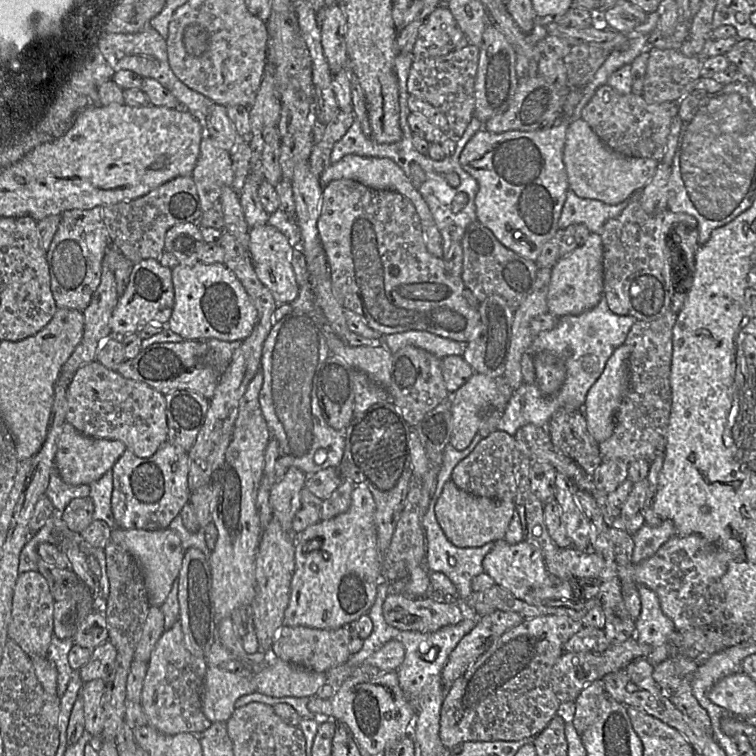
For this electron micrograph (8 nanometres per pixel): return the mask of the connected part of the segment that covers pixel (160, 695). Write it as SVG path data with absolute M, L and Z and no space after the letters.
M179 621L165 630L151 653L143 681L141 705L148 725L165 735L200 735L207 730L212 722L204 715L201 701L207 668L206 657L195 656L184 646Z

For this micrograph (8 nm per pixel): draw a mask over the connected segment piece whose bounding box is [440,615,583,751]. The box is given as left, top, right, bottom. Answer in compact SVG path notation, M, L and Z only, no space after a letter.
M566 615L525 619L498 638L488 650L446 690L440 720L440 738L450 751L465 742L519 741L534 738L557 715L562 706L552 684L552 669L565 652L564 644L581 628L582 622Z

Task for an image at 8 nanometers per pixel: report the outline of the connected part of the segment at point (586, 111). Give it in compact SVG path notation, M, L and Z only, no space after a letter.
M604 84L583 107L581 119L612 151L626 157L649 158L660 162L665 155L671 123L677 114L678 102L649 104L641 95L632 92L620 94L608 84Z

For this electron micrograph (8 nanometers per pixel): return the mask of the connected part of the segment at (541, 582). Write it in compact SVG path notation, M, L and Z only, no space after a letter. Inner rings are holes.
M527 538L517 544L509 544L505 539L494 542L493 548L482 561L483 573L491 576L495 583L509 590L519 599L528 602L547 602L556 600L533 599L528 594L538 588L551 585L555 580L547 570L547 566L539 547Z

